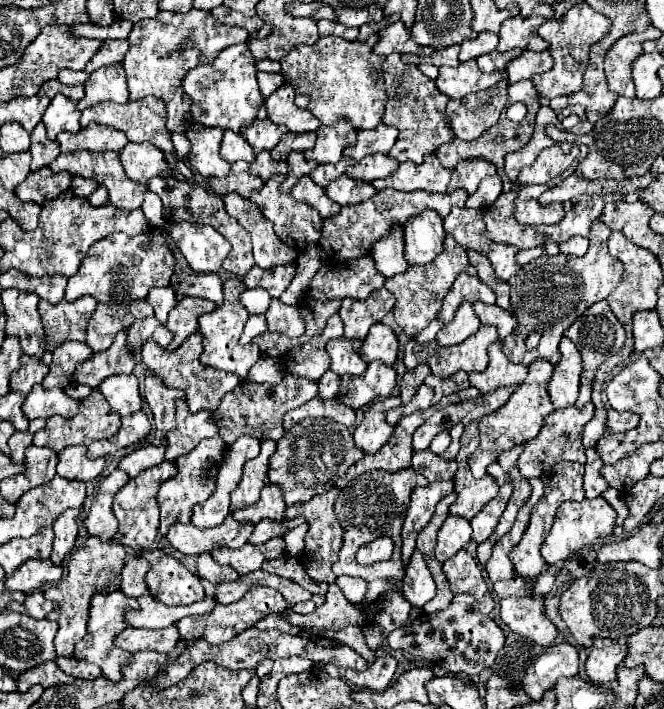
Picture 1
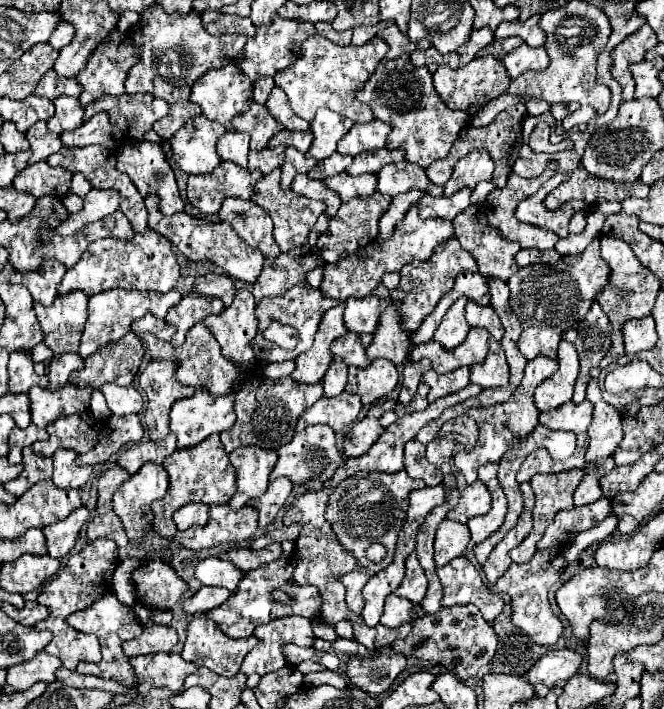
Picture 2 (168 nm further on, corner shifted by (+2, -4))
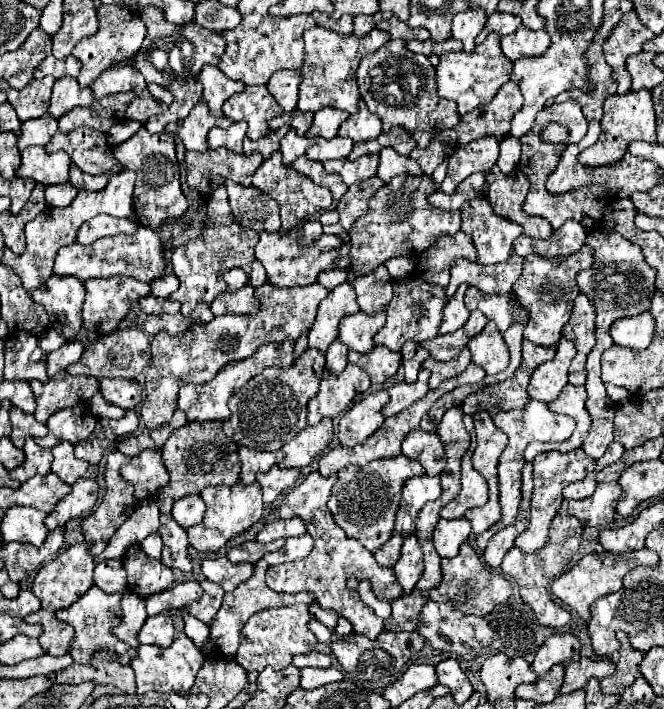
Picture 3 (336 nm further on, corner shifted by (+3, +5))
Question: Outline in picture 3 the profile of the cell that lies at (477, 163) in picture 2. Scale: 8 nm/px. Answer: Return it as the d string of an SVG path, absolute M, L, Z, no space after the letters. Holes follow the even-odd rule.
M481 137L469 145L457 147L449 159L447 177L441 183L441 191L453 193L459 183L475 171L491 171L499 157L499 141L495 137Z

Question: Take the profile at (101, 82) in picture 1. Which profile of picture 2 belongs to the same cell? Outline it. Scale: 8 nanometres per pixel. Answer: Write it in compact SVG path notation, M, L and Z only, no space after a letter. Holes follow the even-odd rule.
M112 30L110 36L92 52L86 68L76 76L76 80L82 84L84 92L80 94L80 104L82 108L88 106L90 102L94 102L96 98L102 98L102 96L122 96L124 94L124 80L126 80L126 74L130 70L130 66L136 64L136 56L138 52L134 52L136 46L132 44L130 36L128 34L122 34L118 30Z

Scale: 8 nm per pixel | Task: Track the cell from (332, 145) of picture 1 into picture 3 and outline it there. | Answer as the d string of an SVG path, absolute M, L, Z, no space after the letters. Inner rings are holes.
M325 107L321 111L315 113L313 125L309 127L309 131L305 133L307 137L325 137L325 139L333 139L337 135L339 125L349 117L349 113L341 111L341 109L331 109Z

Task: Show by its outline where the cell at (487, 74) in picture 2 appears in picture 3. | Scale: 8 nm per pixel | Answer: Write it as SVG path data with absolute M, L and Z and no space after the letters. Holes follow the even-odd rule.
M489 33L487 39L475 47L473 53L445 53L441 55L439 67L437 67L437 93L443 99L453 99L457 103L457 111L469 113L475 107L487 105L493 101L497 91L509 81L511 77L511 61L503 55L499 45L499 35Z

